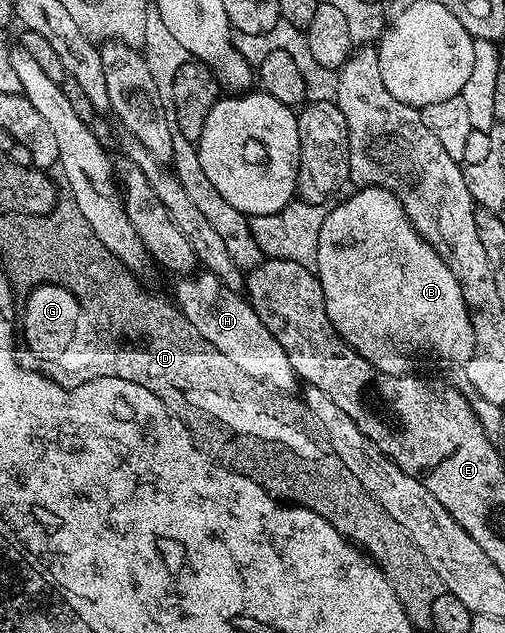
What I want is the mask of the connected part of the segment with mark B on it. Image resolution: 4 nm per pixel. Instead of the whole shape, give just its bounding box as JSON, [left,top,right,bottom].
[315,186,475,376]

